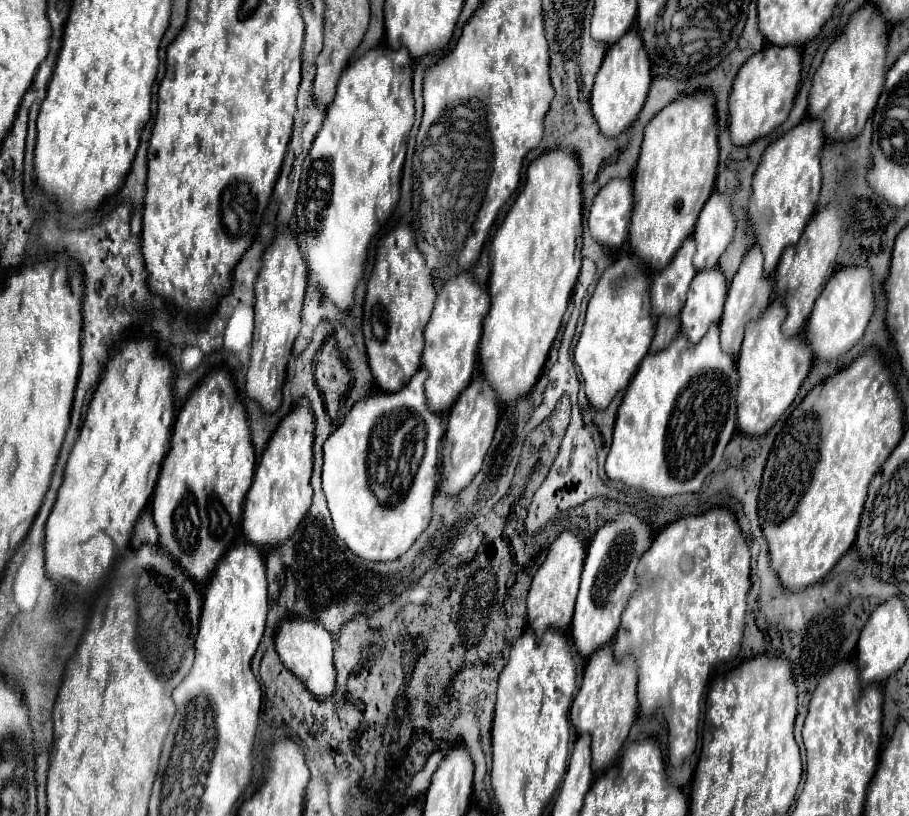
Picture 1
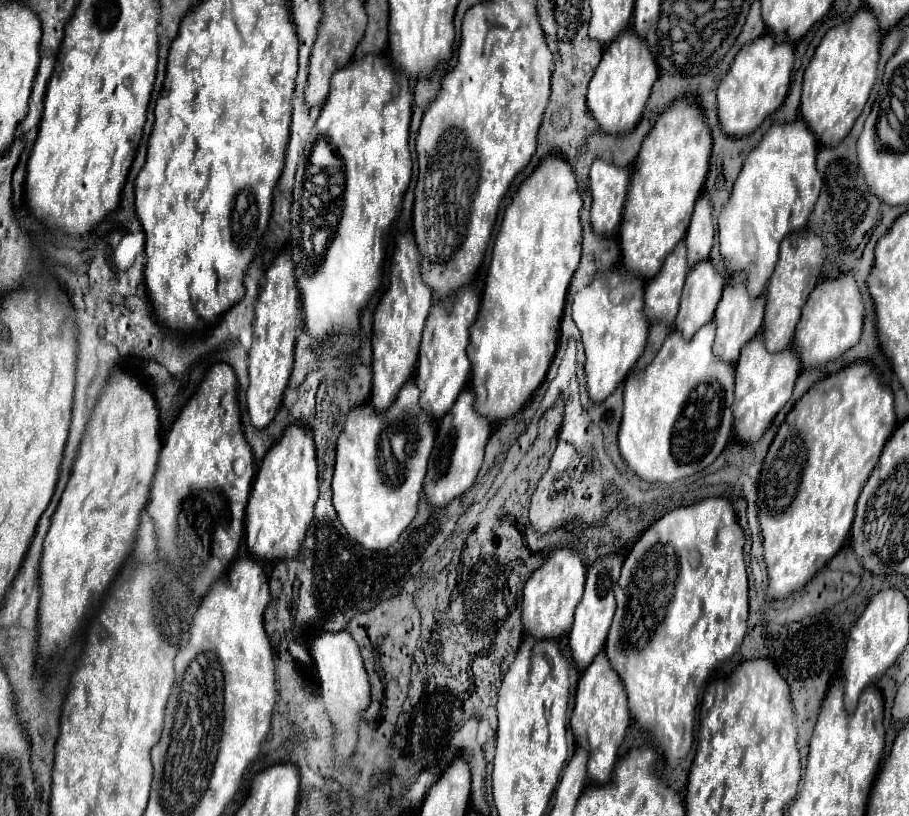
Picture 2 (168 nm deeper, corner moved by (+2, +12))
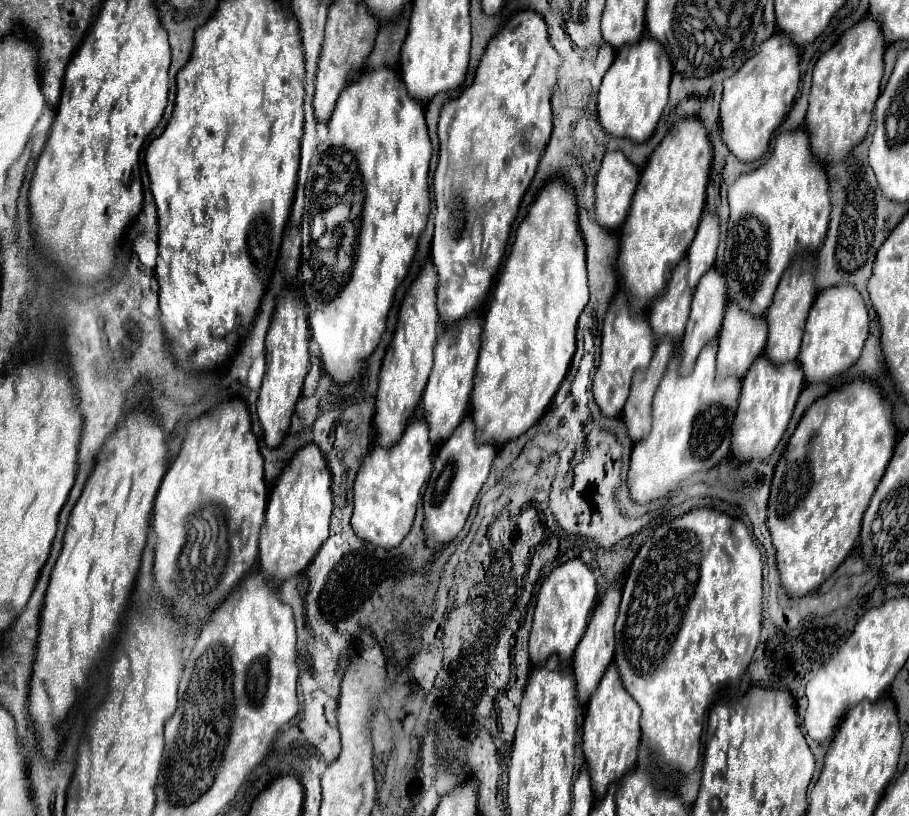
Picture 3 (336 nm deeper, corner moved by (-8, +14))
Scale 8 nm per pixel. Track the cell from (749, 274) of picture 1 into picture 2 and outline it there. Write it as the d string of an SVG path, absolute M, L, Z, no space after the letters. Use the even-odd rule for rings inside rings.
M738 272L732 282L724 288L722 292L722 300L716 308L716 342L714 342L714 354L716 358L720 358L722 362L730 362L734 364L736 358L740 356L740 346L744 346L744 342L748 342L748 338L754 338L760 328L762 328L762 320L764 320L764 296L756 296L752 298L746 290L746 274Z

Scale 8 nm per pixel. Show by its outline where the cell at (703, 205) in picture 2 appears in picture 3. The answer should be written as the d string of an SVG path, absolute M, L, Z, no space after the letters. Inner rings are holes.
M704 214L696 232L694 242L688 248L688 284L694 290L696 284L700 282L702 274L714 266L716 258L716 248L718 248L718 238L720 238L720 226L718 226L718 216L714 214Z

